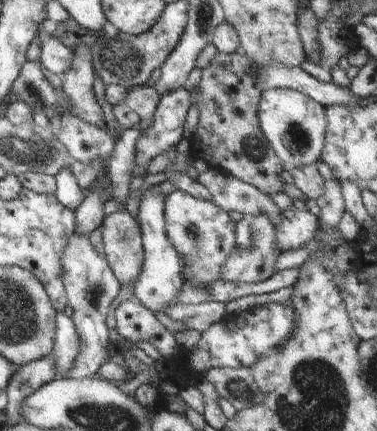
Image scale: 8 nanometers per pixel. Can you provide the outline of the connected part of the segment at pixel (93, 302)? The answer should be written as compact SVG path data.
M73 233L69 237L69 242L65 245L61 257L61 269L63 269L62 281L67 303L73 309L73 316L70 319L79 333L81 349L79 349L79 355L75 357L73 367L63 377L57 376L55 379L82 379L96 376L100 367L109 358L107 347L110 340L106 319L109 306L119 295L120 283L110 269L106 257L101 255L97 251L97 247L91 243L91 234L77 235L77 233Z

